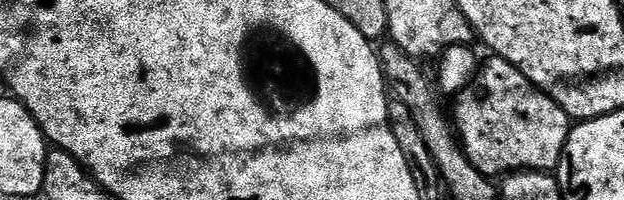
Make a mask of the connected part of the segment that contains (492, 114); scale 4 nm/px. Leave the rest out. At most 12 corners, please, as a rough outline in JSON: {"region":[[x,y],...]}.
{"region":[[497,55],[457,94],[491,179],[563,164],[572,119]]}

